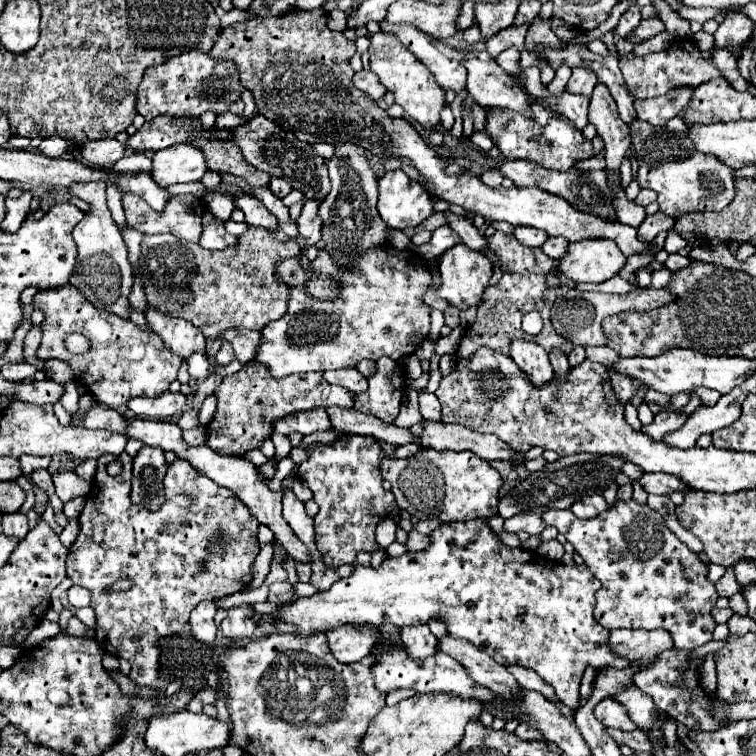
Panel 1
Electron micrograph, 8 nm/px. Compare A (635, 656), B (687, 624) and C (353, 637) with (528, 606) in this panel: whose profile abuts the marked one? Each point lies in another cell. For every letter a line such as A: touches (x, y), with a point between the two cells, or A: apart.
A: touches (617, 652)
B: touches (595, 598)
C: touches (352, 623)

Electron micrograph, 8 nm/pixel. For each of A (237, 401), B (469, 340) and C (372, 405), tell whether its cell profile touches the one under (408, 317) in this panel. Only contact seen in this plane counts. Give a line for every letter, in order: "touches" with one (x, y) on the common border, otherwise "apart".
A: touches (286, 375)
B: apart
C: touches (390, 358)

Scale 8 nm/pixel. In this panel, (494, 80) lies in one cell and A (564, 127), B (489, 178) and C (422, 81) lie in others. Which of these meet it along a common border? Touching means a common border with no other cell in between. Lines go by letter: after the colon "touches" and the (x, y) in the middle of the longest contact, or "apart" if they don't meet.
A: touches (513, 109)
B: apart
C: apart

